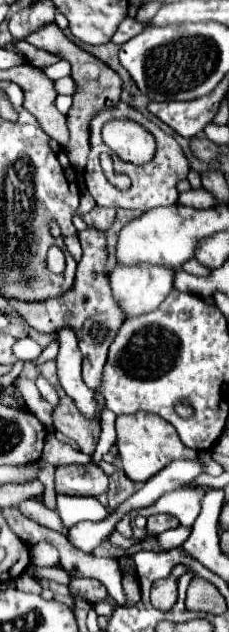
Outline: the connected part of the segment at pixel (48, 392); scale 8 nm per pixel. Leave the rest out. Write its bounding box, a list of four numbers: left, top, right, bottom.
[35,377,59,407]

